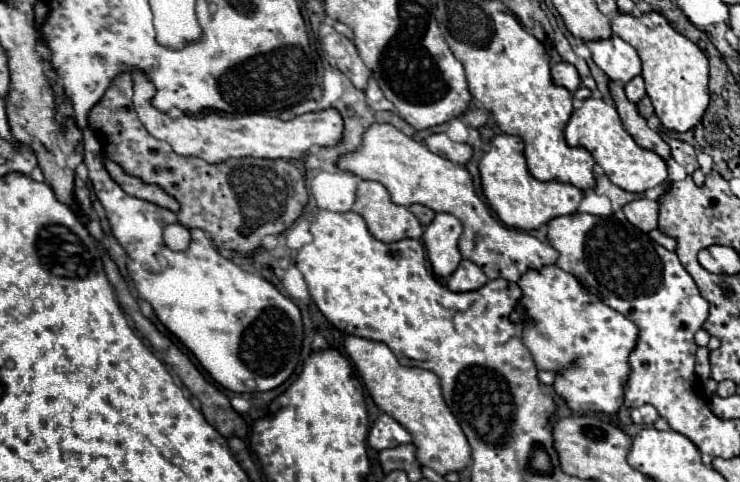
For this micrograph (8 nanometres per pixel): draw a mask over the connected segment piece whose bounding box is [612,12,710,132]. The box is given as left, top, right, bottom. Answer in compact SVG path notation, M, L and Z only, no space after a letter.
M648 12L640 18L630 14L616 14L612 20L612 30L624 42L636 48L642 60L642 78L646 86L646 94L652 100L654 114L666 130L688 132L694 128L702 114L708 108L708 58L706 54L690 42L686 36L676 32L670 22L658 14Z

